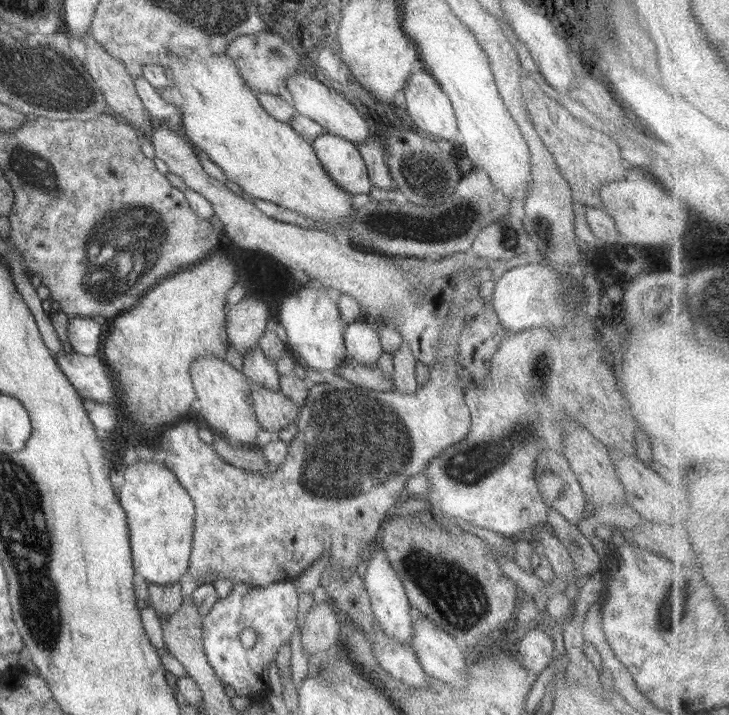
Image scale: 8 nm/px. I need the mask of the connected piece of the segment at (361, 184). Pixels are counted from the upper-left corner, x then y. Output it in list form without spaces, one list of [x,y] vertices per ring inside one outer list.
[[[326,132],[312,142],[314,153],[324,165],[328,177],[352,196],[370,193],[373,184],[356,145]]]

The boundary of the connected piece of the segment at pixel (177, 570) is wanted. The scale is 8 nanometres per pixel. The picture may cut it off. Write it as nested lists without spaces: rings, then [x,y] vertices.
[[[156,458],[126,466],[123,476],[125,483],[119,501],[128,515],[135,574],[160,586],[179,583],[188,570],[193,543],[195,506],[192,497],[173,471]]]

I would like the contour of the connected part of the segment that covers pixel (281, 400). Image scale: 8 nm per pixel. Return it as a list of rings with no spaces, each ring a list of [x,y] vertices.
[[[254,381],[250,384],[252,405],[254,405],[256,418],[262,429],[275,435],[283,428],[297,422],[301,405],[288,399],[281,390],[273,392]]]

